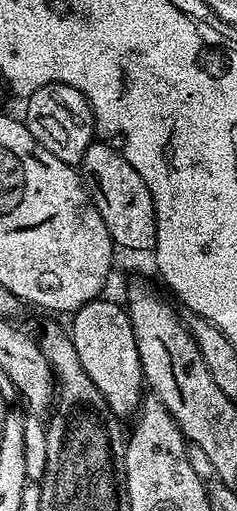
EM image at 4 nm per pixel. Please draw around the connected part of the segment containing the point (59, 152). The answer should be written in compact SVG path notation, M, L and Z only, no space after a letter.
M61 83L42 85L34 94L27 96L22 121L30 129L34 141L42 149L50 149L58 161L79 165L86 149L96 135L96 119L88 104L88 98L78 89Z

